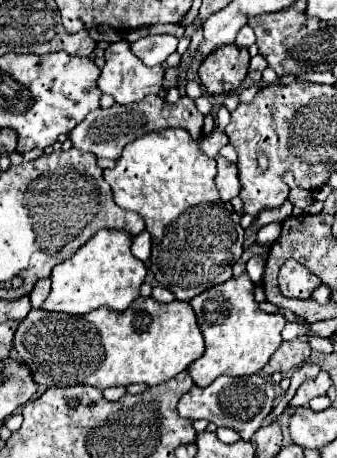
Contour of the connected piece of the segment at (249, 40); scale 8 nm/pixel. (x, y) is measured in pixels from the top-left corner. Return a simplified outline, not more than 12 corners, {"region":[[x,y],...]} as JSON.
{"region":[[243,26],[235,46],[249,48],[255,44],[251,26]]}

